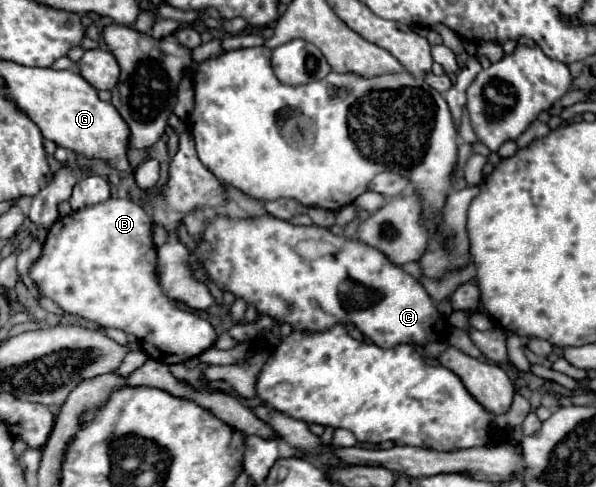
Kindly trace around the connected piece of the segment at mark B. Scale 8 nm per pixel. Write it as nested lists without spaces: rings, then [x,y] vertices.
[[[108,198],[108,202],[70,212],[50,228],[42,256],[38,258],[34,268],[30,268],[30,278],[40,286],[42,294],[54,300],[64,312],[96,322],[102,328],[118,328],[126,334],[134,334],[150,358],[164,364],[178,364],[214,346],[216,332],[208,320],[190,310],[178,308],[176,300],[168,298],[162,292],[156,272],[152,228],[152,218],[140,204],[120,198]]]

